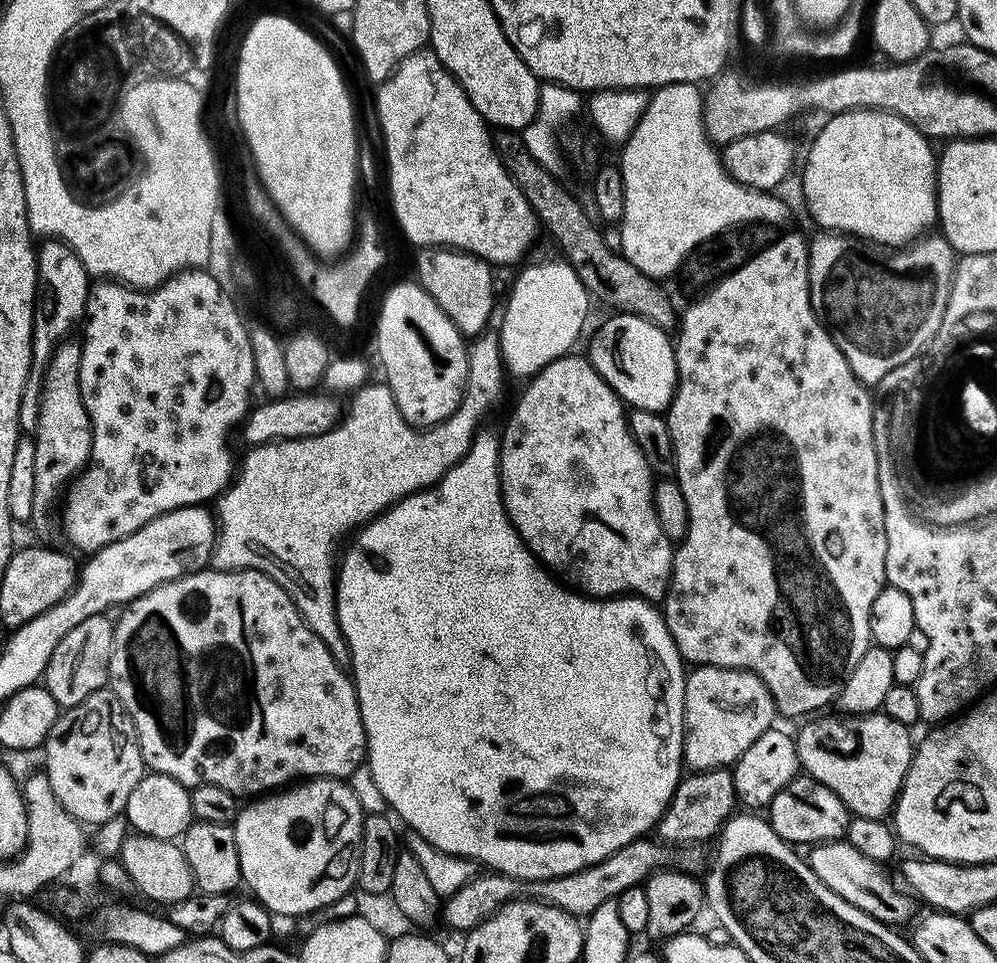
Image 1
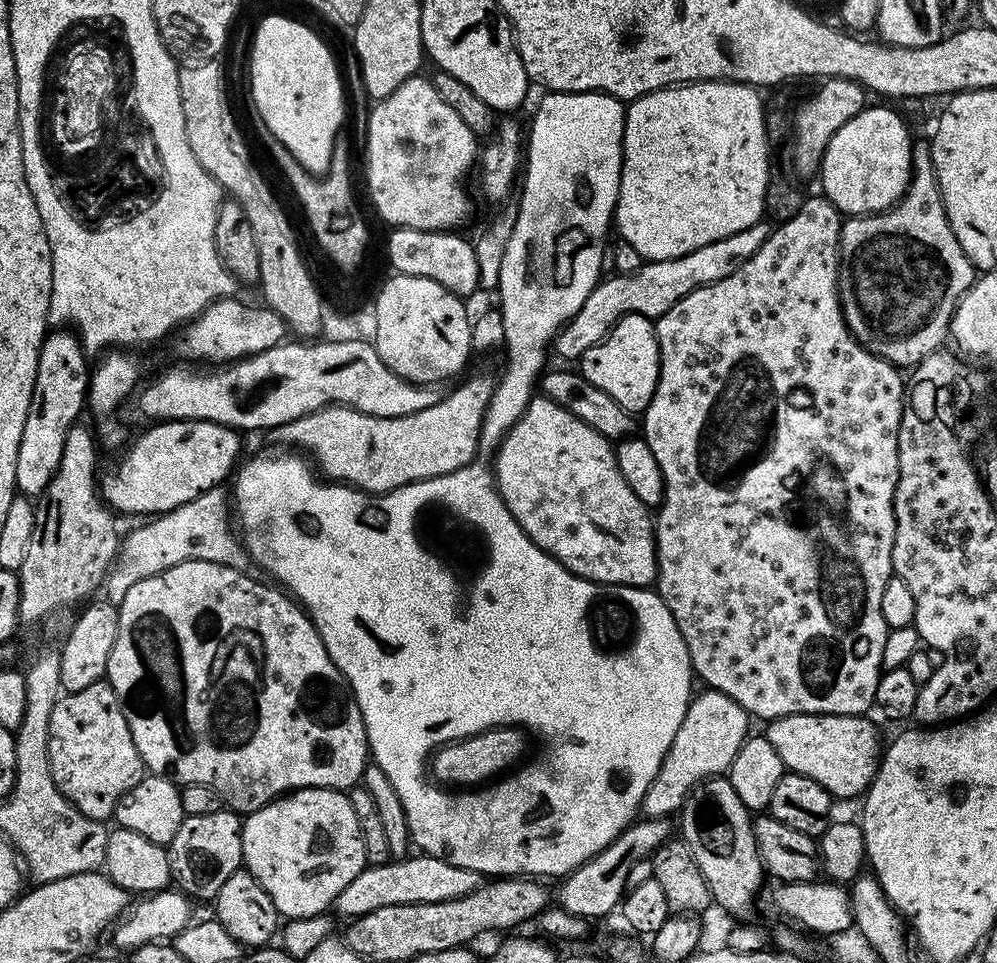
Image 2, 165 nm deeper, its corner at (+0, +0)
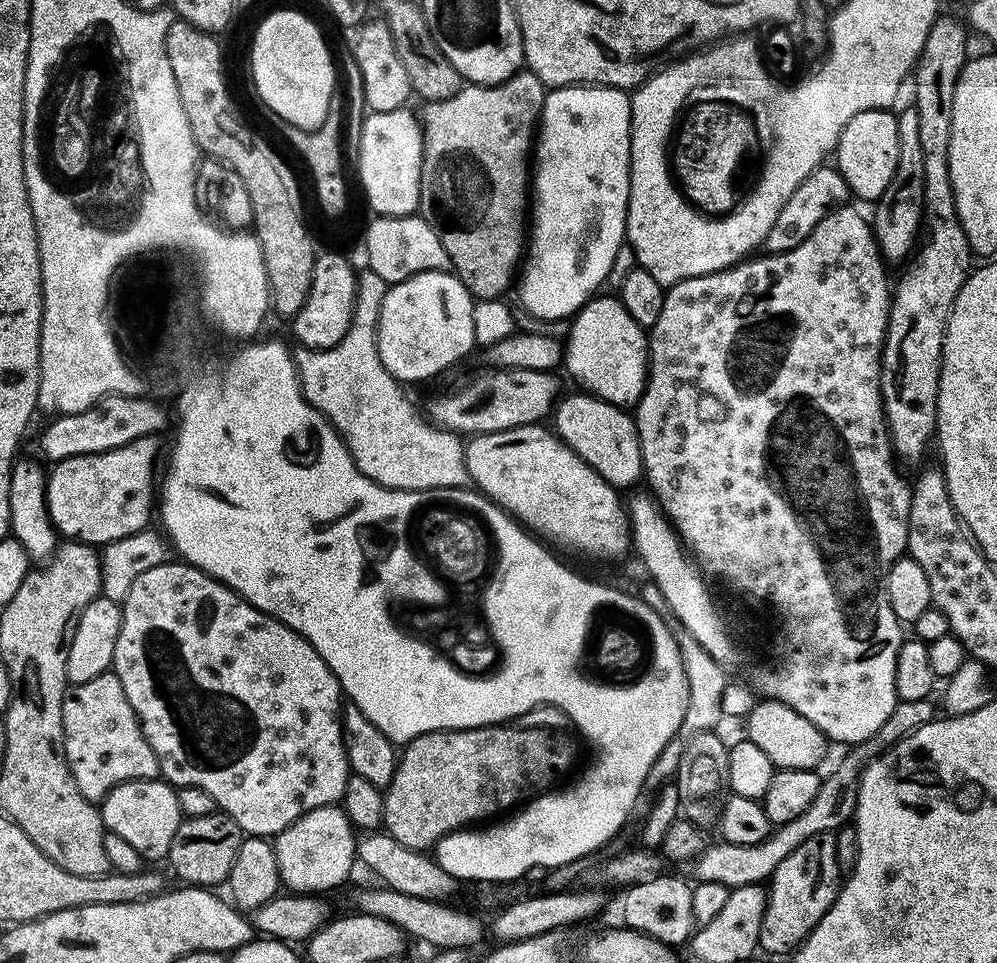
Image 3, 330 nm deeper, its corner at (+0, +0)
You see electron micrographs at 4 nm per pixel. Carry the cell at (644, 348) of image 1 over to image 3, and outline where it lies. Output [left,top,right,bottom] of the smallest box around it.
[562,294,648,410]

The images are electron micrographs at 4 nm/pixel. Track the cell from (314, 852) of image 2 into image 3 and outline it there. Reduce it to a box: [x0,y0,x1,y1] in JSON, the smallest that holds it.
[274,807,357,894]

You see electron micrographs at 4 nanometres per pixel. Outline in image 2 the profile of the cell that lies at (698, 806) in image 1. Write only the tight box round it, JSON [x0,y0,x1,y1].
[559,818,674,922]

